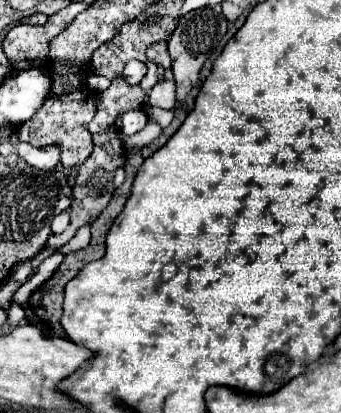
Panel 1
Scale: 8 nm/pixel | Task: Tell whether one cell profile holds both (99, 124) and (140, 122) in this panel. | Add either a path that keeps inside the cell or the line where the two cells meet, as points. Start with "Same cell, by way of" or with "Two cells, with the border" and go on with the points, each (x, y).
Two cells, with the border (120, 131), (122, 126), (122, 115), (125, 112), (143, 109)

